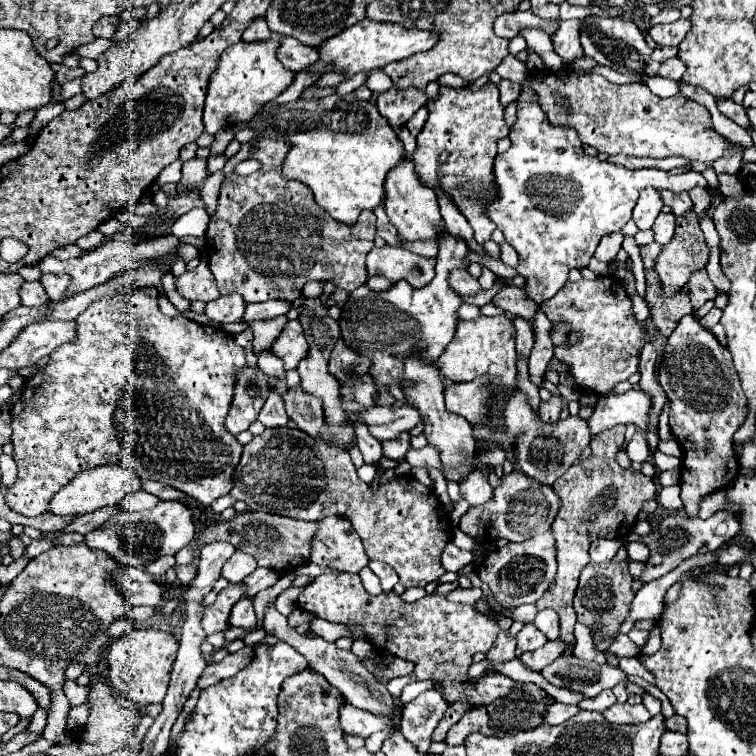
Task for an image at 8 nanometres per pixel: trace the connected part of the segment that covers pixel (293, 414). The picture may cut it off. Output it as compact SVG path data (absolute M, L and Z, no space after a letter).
M301 386L287 388L287 392L281 398L285 404L287 416L297 422L297 428L317 438L317 428L321 428L321 424L325 422L321 400L307 394Z

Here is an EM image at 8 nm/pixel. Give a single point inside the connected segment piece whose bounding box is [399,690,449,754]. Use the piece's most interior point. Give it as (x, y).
(419, 718)

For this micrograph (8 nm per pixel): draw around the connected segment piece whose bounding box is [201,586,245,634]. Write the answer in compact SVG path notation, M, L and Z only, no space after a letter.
M227 586L223 588L215 602L209 604L205 608L205 616L201 620L201 626L205 628L207 634L215 634L215 632L223 632L229 628L229 612L233 608L233 604L245 594L245 590L241 586Z

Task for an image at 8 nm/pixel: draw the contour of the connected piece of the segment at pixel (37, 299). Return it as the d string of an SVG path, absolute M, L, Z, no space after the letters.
M25 282L21 286L21 304L23 306L41 306L49 300L49 296L45 296L41 282Z

